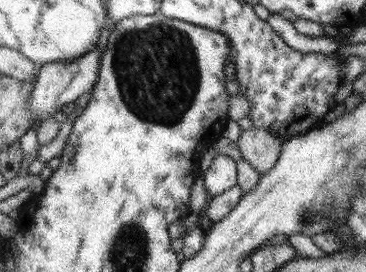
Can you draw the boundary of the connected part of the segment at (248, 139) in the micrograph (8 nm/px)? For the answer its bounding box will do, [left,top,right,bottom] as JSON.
[236,127,283,174]

